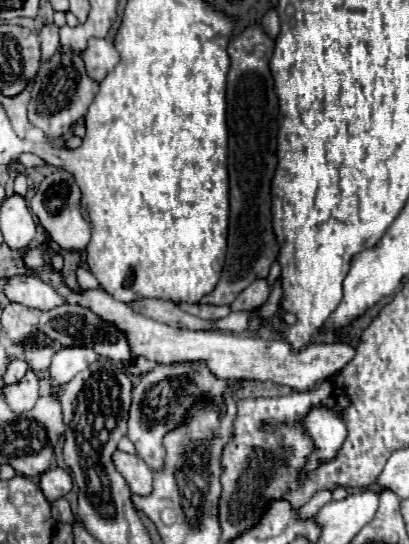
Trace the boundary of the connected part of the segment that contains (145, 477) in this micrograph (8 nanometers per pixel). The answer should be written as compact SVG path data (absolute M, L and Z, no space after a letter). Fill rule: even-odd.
M116 450L112 456L112 462L114 462L116 470L124 476L132 494L148 496L152 492L152 476L154 474L140 456Z

